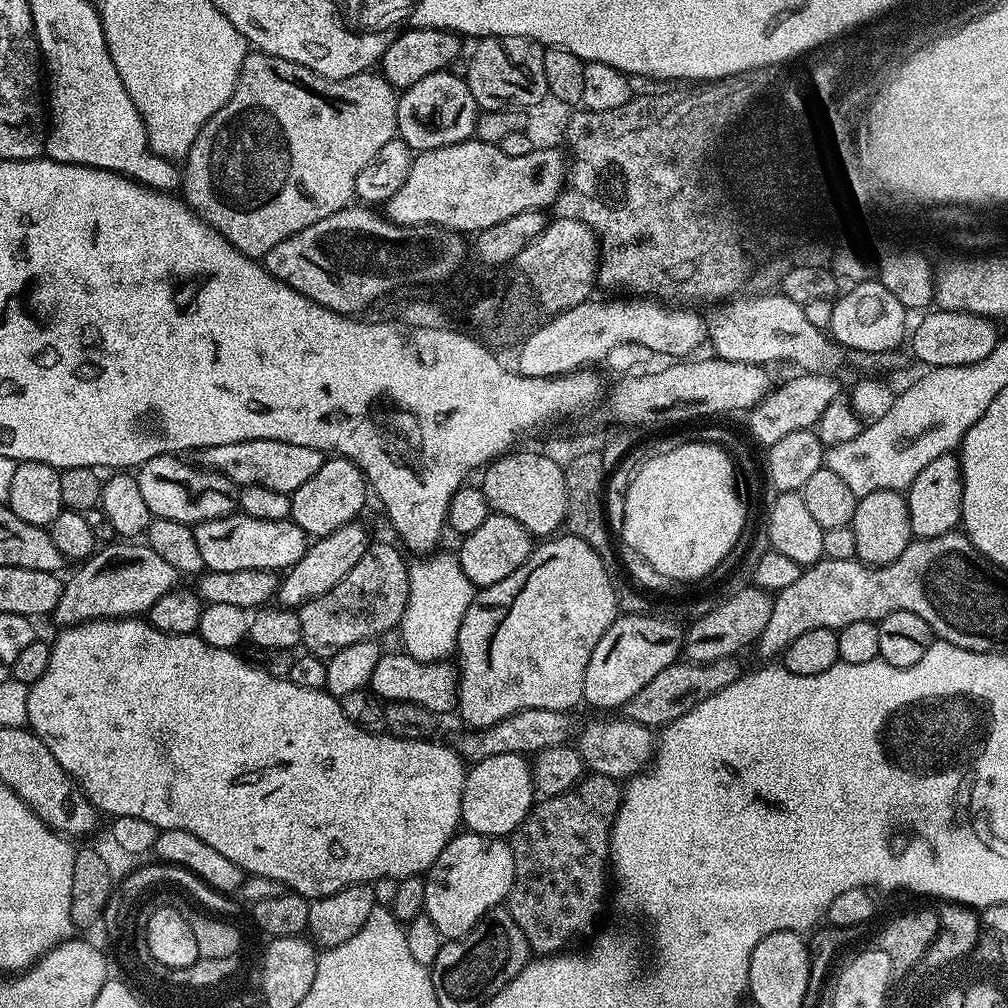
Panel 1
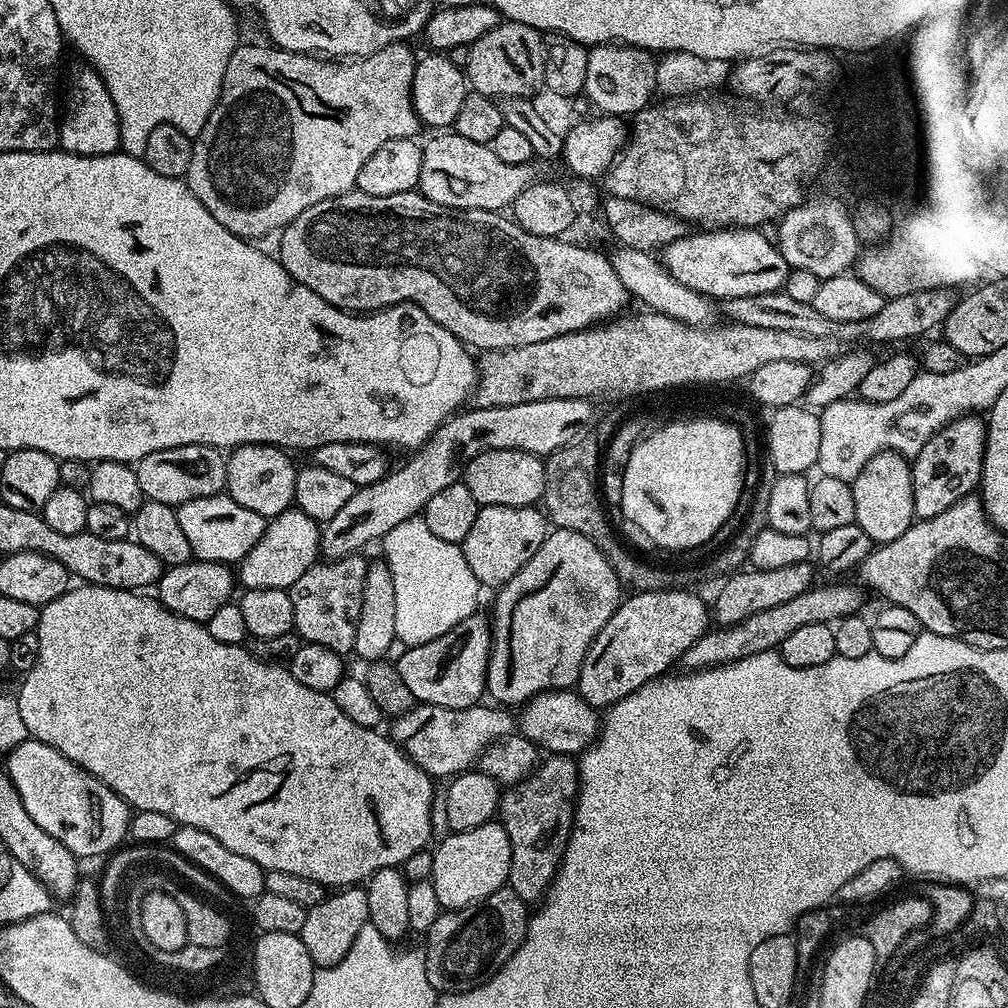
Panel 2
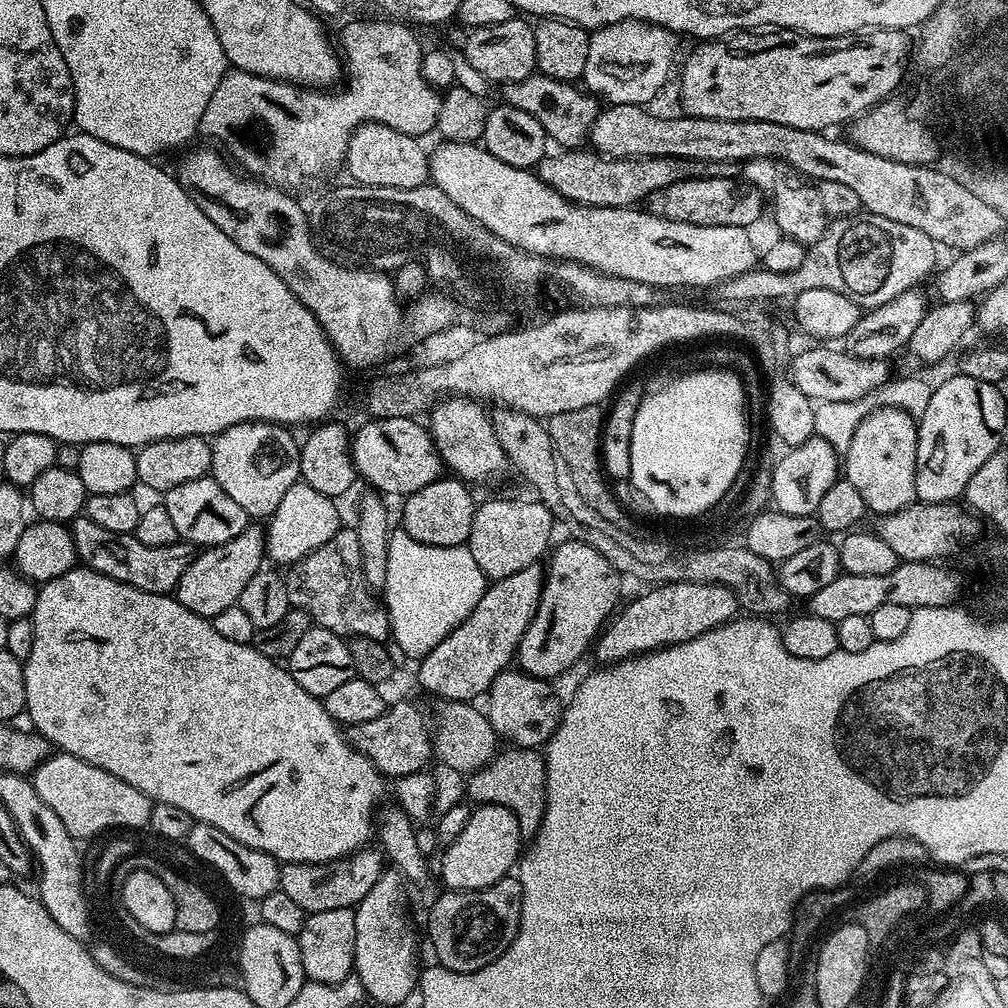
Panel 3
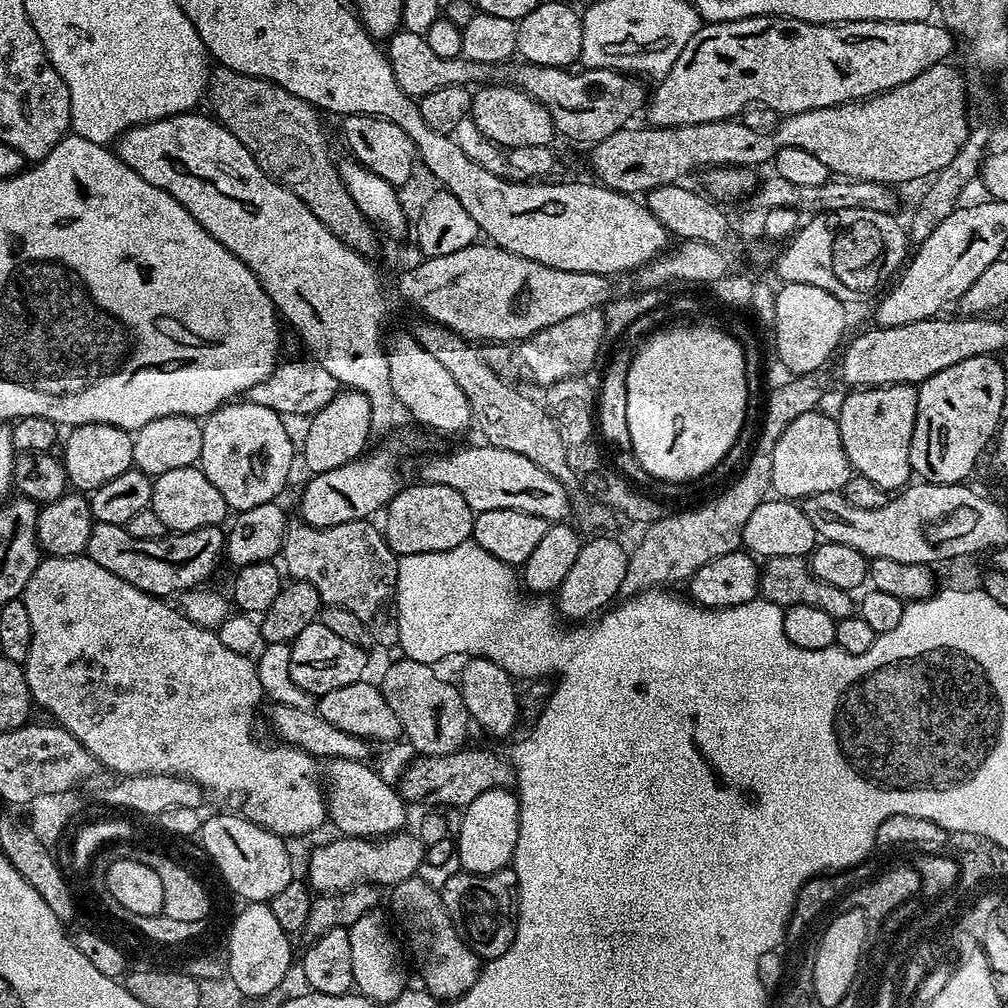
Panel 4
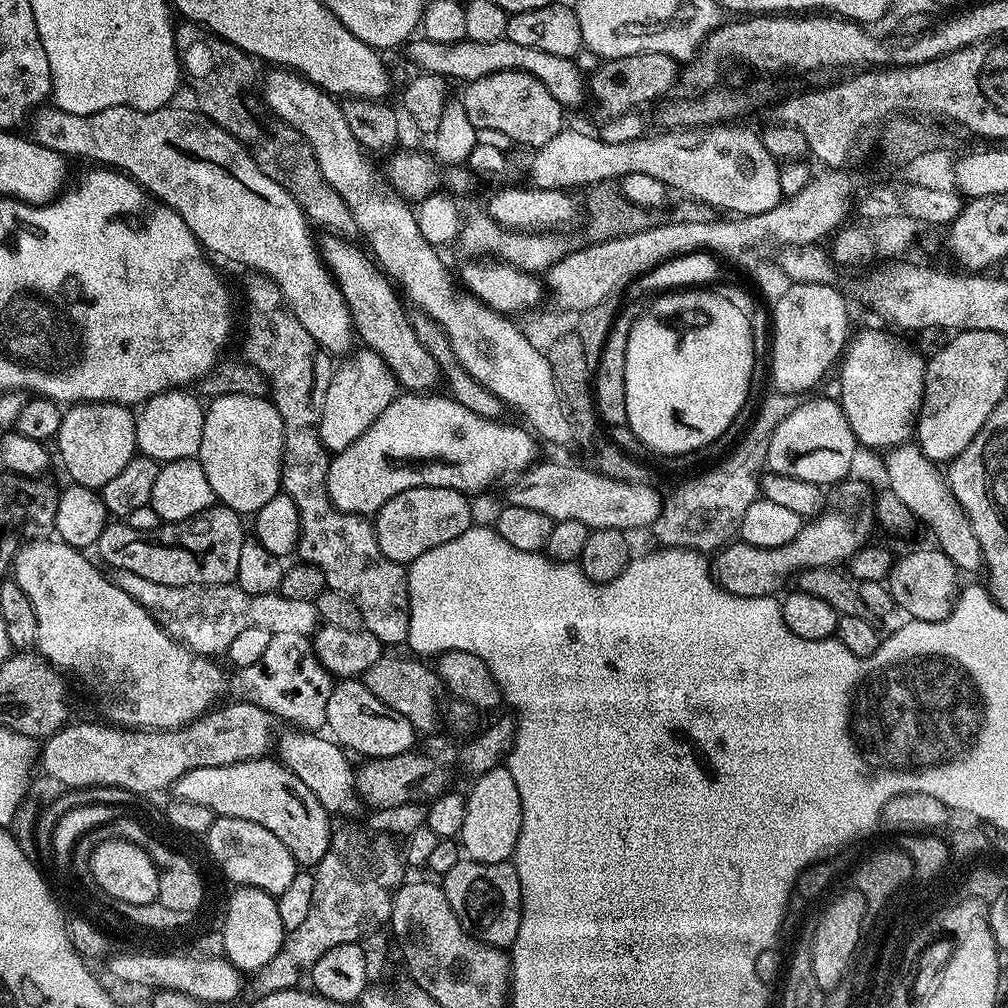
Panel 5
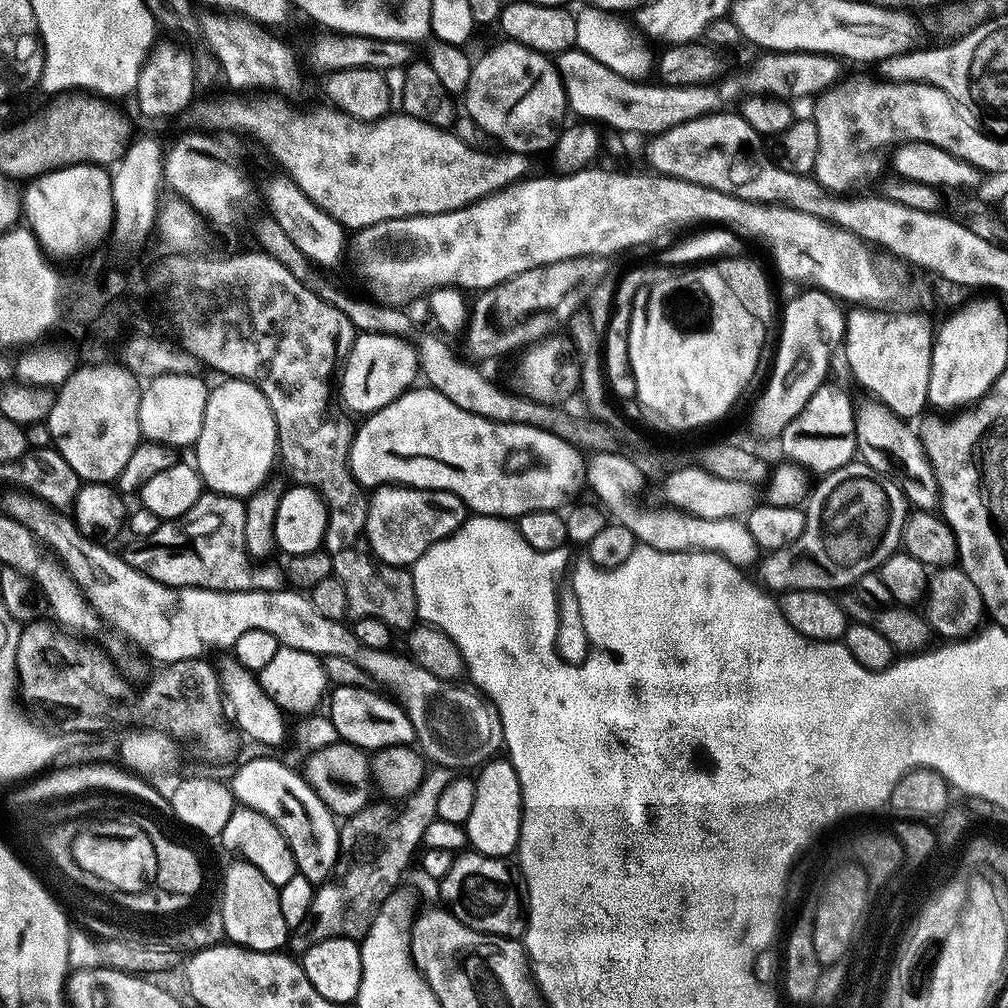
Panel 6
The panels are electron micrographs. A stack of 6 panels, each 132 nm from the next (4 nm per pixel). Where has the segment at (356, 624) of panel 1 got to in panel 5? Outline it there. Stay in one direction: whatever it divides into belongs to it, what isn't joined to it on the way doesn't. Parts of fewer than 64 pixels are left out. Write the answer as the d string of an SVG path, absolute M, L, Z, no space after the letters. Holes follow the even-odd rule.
M252 274L248 281L244 284L244 304L248 307L248 325L244 328L244 352L243 359L249 364L257 368L261 375L264 376L264 383L267 391L270 393L270 399L273 406L278 410L278 414L284 419L284 453L282 454L282 462L280 463L280 487L283 495L289 496L294 504L298 506L300 514L300 543L298 545L298 556L303 563L318 566L318 570L322 570L325 585L331 591L346 594L346 598L350 598L350 602L354 602L354 606L358 606L358 614L362 614L362 622L370 634L374 634L374 638L378 638L380 643L385 646L391 644L403 645L410 634L410 594L408 593L408 568L402 564L395 564L390 558L386 558L386 554L382 554L382 550L378 546L378 538L374 531L374 524L367 515L358 512L344 512L341 508L333 507L332 499L328 496L328 466L330 463L330 453L324 444L320 441L318 431L318 404L312 399L317 399L318 388L316 392L316 352L318 353L318 345L316 339L312 337L306 330L306 326L302 326L302 322L298 322L298 318L292 313L288 307L284 295L280 293L280 288L274 280L268 276L261 274Z

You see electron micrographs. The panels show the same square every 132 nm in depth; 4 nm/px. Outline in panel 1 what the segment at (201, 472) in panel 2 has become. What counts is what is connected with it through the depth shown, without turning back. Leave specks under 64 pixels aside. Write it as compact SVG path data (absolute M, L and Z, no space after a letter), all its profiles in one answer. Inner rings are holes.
M176 454L155 456L135 469L138 491L142 493L146 506L150 506L153 517L174 518L174 522L195 526L203 520L233 515L238 508L238 486L235 482L208 466L195 468L184 460L187 459Z

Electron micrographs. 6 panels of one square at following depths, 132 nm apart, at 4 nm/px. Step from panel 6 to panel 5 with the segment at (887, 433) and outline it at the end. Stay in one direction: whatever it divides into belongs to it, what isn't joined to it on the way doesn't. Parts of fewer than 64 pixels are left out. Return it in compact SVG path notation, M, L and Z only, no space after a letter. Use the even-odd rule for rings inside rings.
M915 442L887 449L885 456L888 456L884 460L887 487L916 515L923 527L925 524L932 531L935 547L944 552L961 573L981 571L982 557L978 538L974 538L974 526L970 526L970 518L966 518L962 506L954 498L945 473L936 469L939 468L937 461L928 458Z

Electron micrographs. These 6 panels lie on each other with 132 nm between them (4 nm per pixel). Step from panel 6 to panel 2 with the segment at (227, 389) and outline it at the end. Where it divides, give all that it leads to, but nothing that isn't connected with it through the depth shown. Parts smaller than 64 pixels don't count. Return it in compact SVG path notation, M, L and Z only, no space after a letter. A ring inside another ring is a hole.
M243 444L241 448L231 449L227 453L228 486L227 495L238 502L238 506L246 506L246 510L254 510L254 514L262 514L271 518L282 514L287 508L293 507L296 498L297 465L292 465L292 460L283 448L276 448L273 444Z

